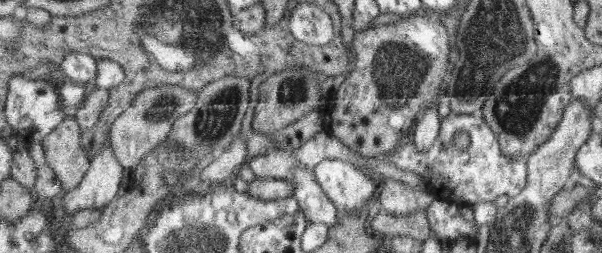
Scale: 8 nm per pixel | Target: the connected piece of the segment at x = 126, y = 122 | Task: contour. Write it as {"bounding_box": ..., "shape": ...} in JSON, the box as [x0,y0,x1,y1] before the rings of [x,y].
{"bounding_box":[111,84,199,169],"shape":[[[177,84],[163,85],[142,90],[118,120],[111,125],[111,144],[119,162],[128,169],[134,169],[151,151],[168,139],[177,120],[195,108],[199,95]]]}

